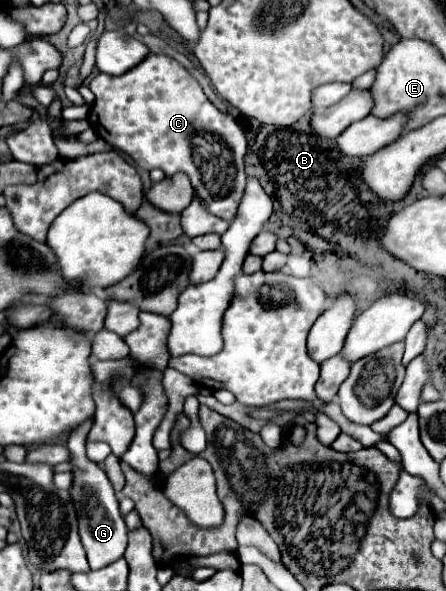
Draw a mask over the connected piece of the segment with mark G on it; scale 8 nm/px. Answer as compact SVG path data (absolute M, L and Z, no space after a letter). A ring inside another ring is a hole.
M93 417L87 419L85 423L81 423L77 427L77 431L71 433L71 439L67 443L73 459L71 463L75 465L73 473L75 473L75 483L71 487L71 497L73 503L77 505L77 515L79 515L79 533L81 533L81 541L83 547L87 551L87 561L91 569L101 569L113 561L117 561L119 557L123 557L125 549L127 549L127 527L123 521L123 515L119 511L119 501L115 497L113 485L107 479L105 471L87 459L85 455L85 439L87 433L93 425Z

